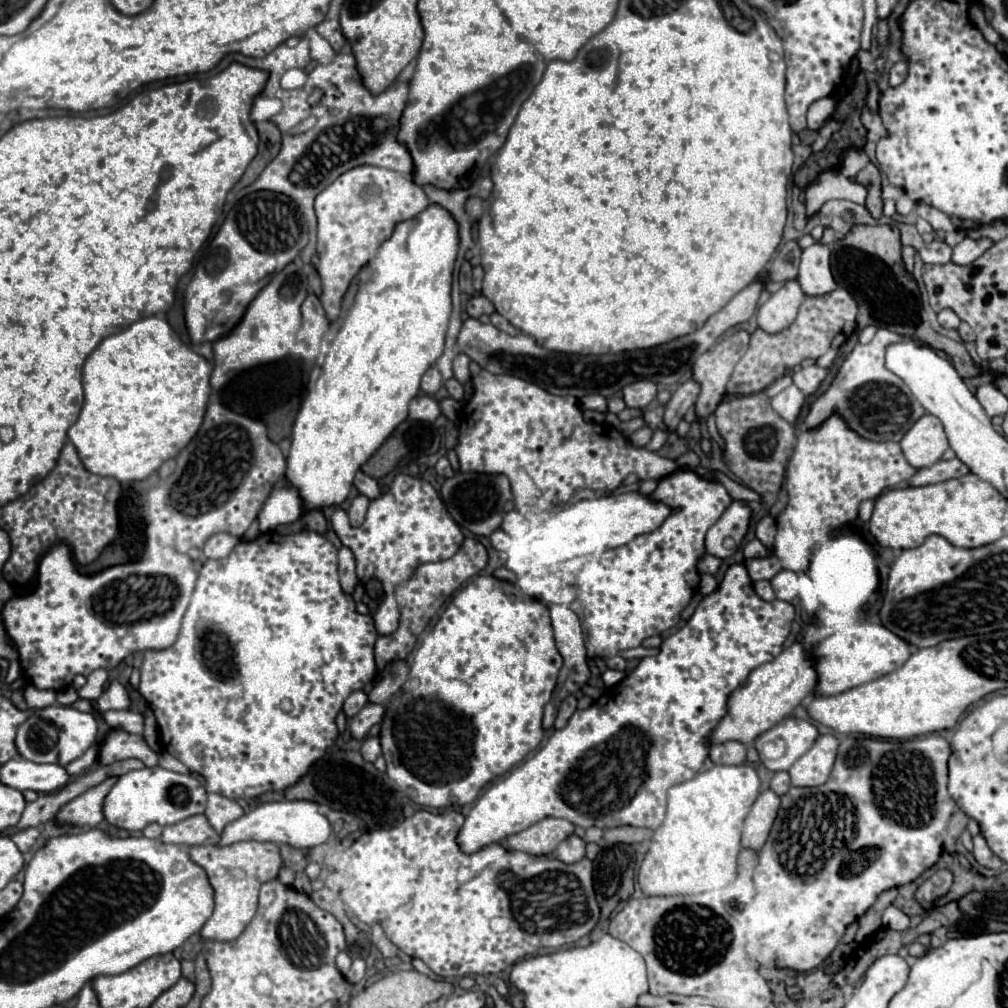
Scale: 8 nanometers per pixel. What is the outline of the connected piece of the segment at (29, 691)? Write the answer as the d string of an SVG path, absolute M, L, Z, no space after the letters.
M29 685L29 687L25 687L25 699L27 699L29 707L41 709L41 707L53 705L57 699L57 693L55 691L41 691L41 689Z

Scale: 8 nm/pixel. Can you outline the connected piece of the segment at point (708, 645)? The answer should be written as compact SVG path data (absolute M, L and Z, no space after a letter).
M731 565L721 587L699 603L687 625L663 639L657 655L643 657L631 675L607 689L591 707L575 711L569 723L557 729L539 751L531 753L521 765L493 780L481 792L459 831L459 847L465 853L475 853L545 817L563 817L583 829L593 825L601 829L619 825L657 829L665 819L669 787L699 773L709 755L711 733L727 713L729 695L753 669L773 661L781 653L793 617L795 609L791 603L779 599L767 603L759 599L747 569Z

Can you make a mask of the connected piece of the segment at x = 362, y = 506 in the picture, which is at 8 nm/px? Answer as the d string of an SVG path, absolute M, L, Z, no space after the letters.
M357 495L357 497L351 501L351 507L349 507L349 523L351 523L353 527L359 527L359 525L365 521L367 507L369 507L369 499L367 499L365 495Z

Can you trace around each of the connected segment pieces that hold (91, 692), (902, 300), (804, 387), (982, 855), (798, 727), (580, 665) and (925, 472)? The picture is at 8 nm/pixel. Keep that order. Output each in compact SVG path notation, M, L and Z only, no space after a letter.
M97 669L97 671L93 671L93 673L87 677L85 687L79 689L81 699L97 699L97 697L103 693L103 685L105 685L107 677L109 677L107 669Z
M855 225L841 241L833 245L831 271L837 285L847 289L853 295L853 299L857 299L859 329L867 325L875 325L875 327L885 327L901 335L913 335L929 343L931 347L945 351L963 379L977 377L979 373L983 373L983 369L979 369L973 363L963 343L957 343L945 335L939 335L927 323L921 323L919 287L915 279L905 271L905 265L901 261L901 241L899 241L899 229L895 225L875 225L875 227Z
M805 365L803 369L793 373L793 381L795 385L805 393L806 398L813 395L819 388L819 383L825 379L827 369L825 367L817 367L817 365Z
M975 835L973 837L973 843L975 843L973 857L977 859L979 865L983 865L987 869L999 869L1003 865L1003 861L991 853L991 849L987 847L987 843L985 843L985 839L981 835Z
M787 717L785 721L777 723L773 729L765 731L763 735L759 735L755 739L755 747L757 751L761 751L763 743L767 741L773 741L773 739L779 739L783 737L785 743L787 743L787 751L781 759L777 761L771 761L767 757L761 757L763 765L771 771L787 771L801 755L805 755L805 751L809 751L809 747L815 743L815 739L819 737L819 731L817 727L807 721L807 719L797 719L797 717Z
M547 605L547 609L549 609L549 617L551 617L551 627L553 627L555 645L557 645L557 651L561 653L561 657L563 657L563 667L561 667L559 677L557 677L557 687L555 687L555 691L553 691L553 701L551 701L551 705L549 705L549 707L551 707L551 715L543 719L543 727L545 727L545 729L551 729L551 727L553 727L553 721L555 721L553 715L555 715L555 711L557 711L559 703L561 703L567 695L579 691L579 689L587 683L587 679L589 679L591 673L589 673L589 667L587 667L583 631L581 631L581 623L579 623L577 615L575 615L567 605Z
M951 459L951 461L937 461L935 465L927 467L927 469L919 469L909 485L919 487L919 485L931 485L931 483L941 483L947 479L955 479L955 477L963 477L969 473L969 467L965 463L961 463L959 459Z

